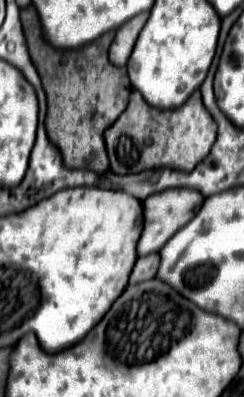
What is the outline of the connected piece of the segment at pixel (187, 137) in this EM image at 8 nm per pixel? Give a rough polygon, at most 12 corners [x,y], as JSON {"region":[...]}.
{"region":[[133,90],[105,132],[111,172],[191,172],[217,124],[199,90],[175,110]]}

